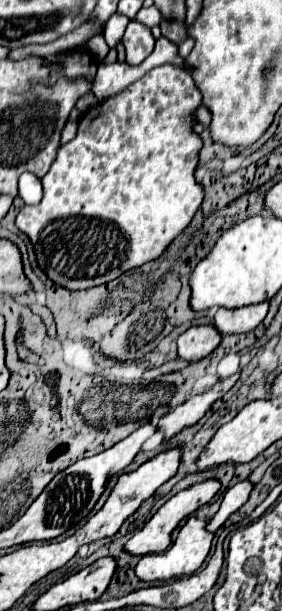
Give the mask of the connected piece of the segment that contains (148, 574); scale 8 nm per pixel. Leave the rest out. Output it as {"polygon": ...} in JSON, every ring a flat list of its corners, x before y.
{"polygon":[[191,516,185,526,181,526,175,542,165,550,165,552,157,552,157,554,145,554,139,564,135,566,135,574,139,580,143,582,167,582,171,578,181,578,181,576,191,576,191,572,197,572,201,568,201,564,205,562,209,548,211,548,211,540,213,534,209,534,205,530,205,522]]}

